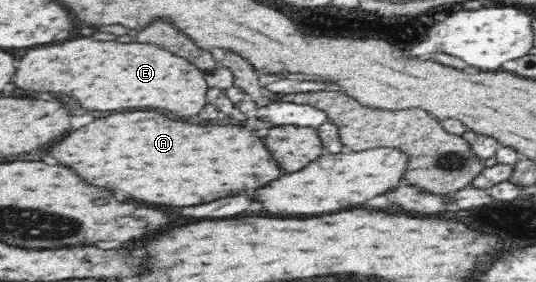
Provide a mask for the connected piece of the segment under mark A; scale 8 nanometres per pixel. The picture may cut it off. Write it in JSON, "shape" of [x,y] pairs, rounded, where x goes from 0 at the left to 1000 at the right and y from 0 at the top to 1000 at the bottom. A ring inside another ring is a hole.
{"shape":[[[237,394],[177,422],[174,436],[132,465],[91,528],[91,550],[118,592],[136,599],[162,656],[185,656],[203,670],[211,691],[222,684],[229,706],[252,706],[282,727],[349,734],[390,720],[405,699],[412,706],[446,677],[479,670],[524,628],[524,606],[494,528],[487,479],[485,465],[461,465],[442,443],[353,443],[341,429],[319,429],[285,394]]]}

